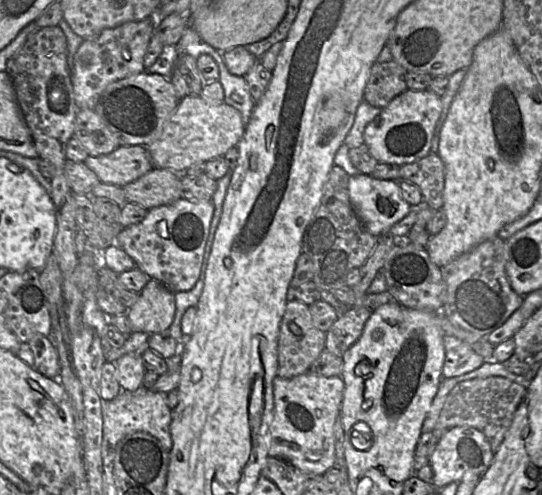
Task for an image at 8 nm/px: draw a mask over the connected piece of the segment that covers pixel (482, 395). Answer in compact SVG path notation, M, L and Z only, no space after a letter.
M490 376L474 378L456 384L449 392L440 412L438 421L431 431L439 440L450 428L469 426L484 434L495 453L507 433L514 414L526 394L526 389L504 377Z

